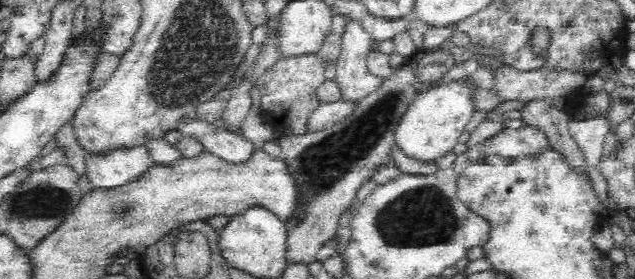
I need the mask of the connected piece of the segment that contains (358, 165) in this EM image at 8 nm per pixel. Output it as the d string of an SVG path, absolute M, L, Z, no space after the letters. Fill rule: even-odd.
M417 56L411 58L330 129L299 136L281 134L276 138L281 157L287 162L301 192L293 219L285 223L287 263L317 261L317 252L325 241L336 235L338 221L356 198L361 185L373 178L377 169L393 161L391 151L395 147L395 131L409 105L417 98L415 83L419 82L422 71Z

